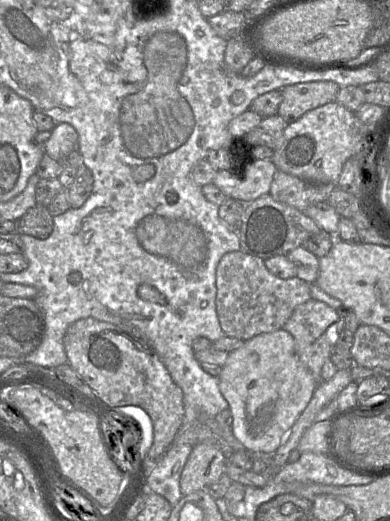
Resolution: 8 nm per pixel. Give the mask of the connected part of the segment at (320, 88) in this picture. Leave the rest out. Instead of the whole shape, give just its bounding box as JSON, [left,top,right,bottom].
[278,80,340,123]

